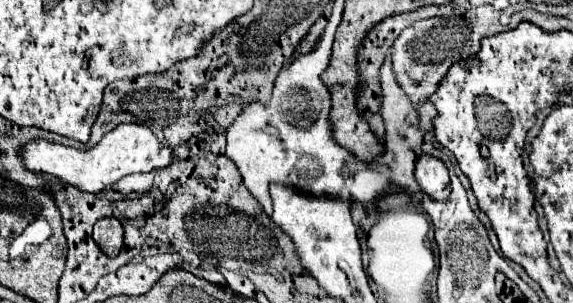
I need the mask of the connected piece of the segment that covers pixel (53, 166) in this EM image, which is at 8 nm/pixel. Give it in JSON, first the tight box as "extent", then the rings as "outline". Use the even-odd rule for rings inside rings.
{"extent":[19,124,173,192],"outline":[[[119,124],[113,132],[105,134],[95,148],[85,152],[69,146],[51,144],[47,140],[35,140],[19,148],[19,154],[23,158],[25,168],[33,172],[45,172],[57,176],[59,180],[87,192],[101,192],[109,184],[121,180],[123,176],[165,168],[173,160],[171,150],[163,146],[147,126],[139,126],[139,124]]]}

